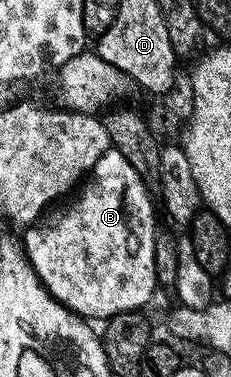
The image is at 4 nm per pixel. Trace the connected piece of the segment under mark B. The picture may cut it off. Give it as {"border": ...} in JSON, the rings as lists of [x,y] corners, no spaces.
{"border":[[[111,148],[104,152],[104,156],[100,156],[100,160],[96,160],[90,169],[88,181],[77,191],[78,199],[66,211],[55,209],[50,212],[55,214],[47,213],[25,227],[24,253],[31,268],[51,296],[60,300],[60,304],[64,304],[74,314],[80,314],[87,320],[109,320],[129,310],[141,311],[142,305],[153,296],[154,290],[159,289],[153,260],[156,233],[154,206],[150,203],[149,193],[151,191],[136,168],[132,168],[132,164],[128,164],[128,160],[124,160],[118,150]]]}

